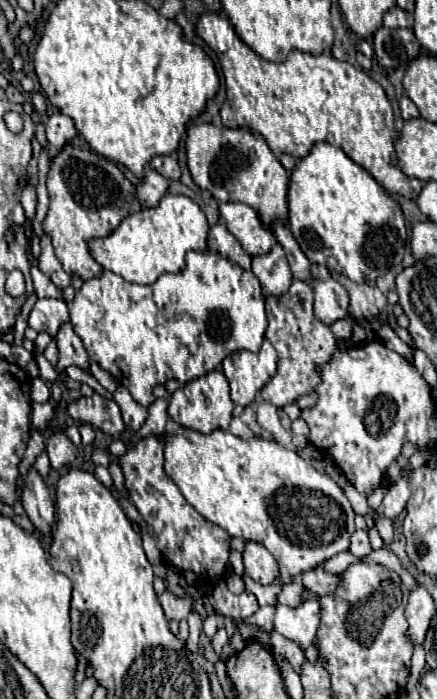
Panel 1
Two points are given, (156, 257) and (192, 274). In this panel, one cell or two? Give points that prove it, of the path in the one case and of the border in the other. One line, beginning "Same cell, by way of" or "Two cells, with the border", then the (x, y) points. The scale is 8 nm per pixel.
Two cells, with the border (102, 270), (112, 271), (129, 283), (138, 283), (145, 286), (155, 283), (165, 273), (179, 274), (185, 268), (186, 254), (189, 251), (208, 250)

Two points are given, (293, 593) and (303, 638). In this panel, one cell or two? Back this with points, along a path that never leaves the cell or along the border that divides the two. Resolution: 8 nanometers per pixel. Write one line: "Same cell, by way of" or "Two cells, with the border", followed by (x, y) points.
Two cells, with the border (279, 603), (283, 605), (288, 605), (289, 607), (299, 606), (300, 602), (303, 602), (304, 590)

